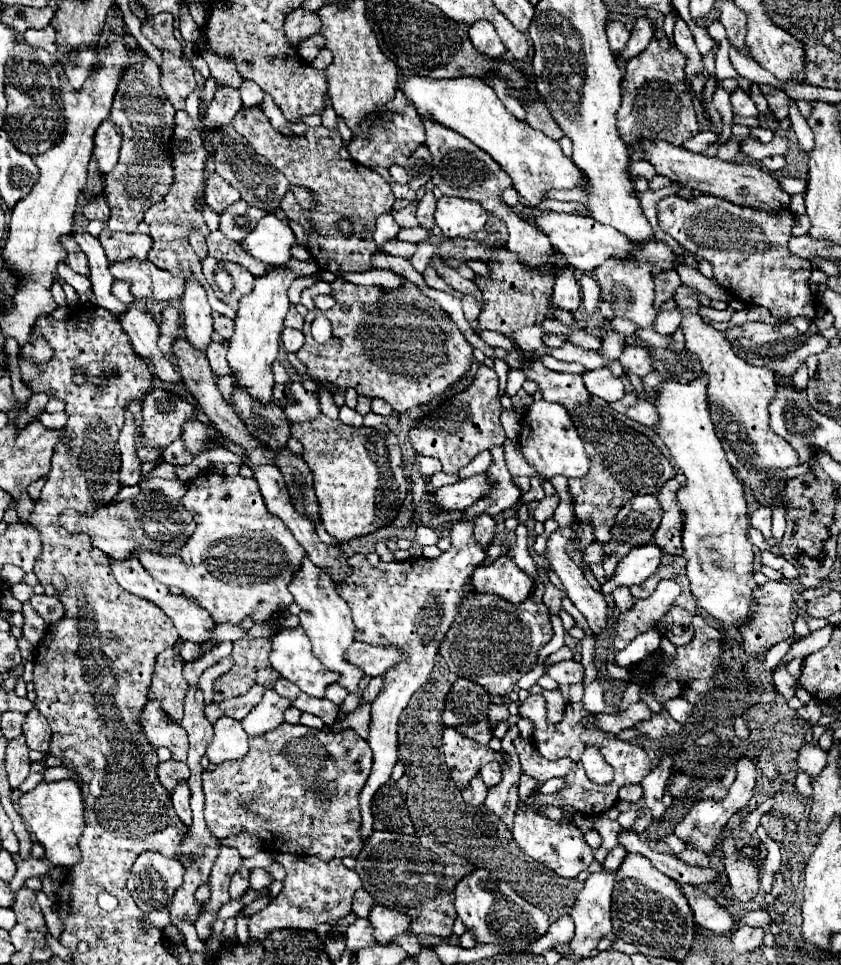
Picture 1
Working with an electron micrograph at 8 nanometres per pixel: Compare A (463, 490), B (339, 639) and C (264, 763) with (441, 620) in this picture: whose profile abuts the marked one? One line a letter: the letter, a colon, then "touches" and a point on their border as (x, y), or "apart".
A: touches (484, 495)
B: touches (348, 610)
C: touches (363, 788)

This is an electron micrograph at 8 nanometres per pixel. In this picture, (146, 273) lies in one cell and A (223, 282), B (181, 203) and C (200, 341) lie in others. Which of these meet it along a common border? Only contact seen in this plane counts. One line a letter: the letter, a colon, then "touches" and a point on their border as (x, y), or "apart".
A: apart
B: touches (164, 269)
C: touches (184, 290)

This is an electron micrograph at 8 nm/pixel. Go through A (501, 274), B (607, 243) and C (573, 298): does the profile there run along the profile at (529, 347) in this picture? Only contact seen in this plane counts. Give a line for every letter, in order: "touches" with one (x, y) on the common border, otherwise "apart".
A: touches (519, 328)
B: apart
C: apart

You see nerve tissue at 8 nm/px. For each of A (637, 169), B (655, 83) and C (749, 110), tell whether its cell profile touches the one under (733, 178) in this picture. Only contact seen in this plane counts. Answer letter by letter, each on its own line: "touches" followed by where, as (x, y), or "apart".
A: touches (652, 165)
B: touches (657, 140)
C: apart

